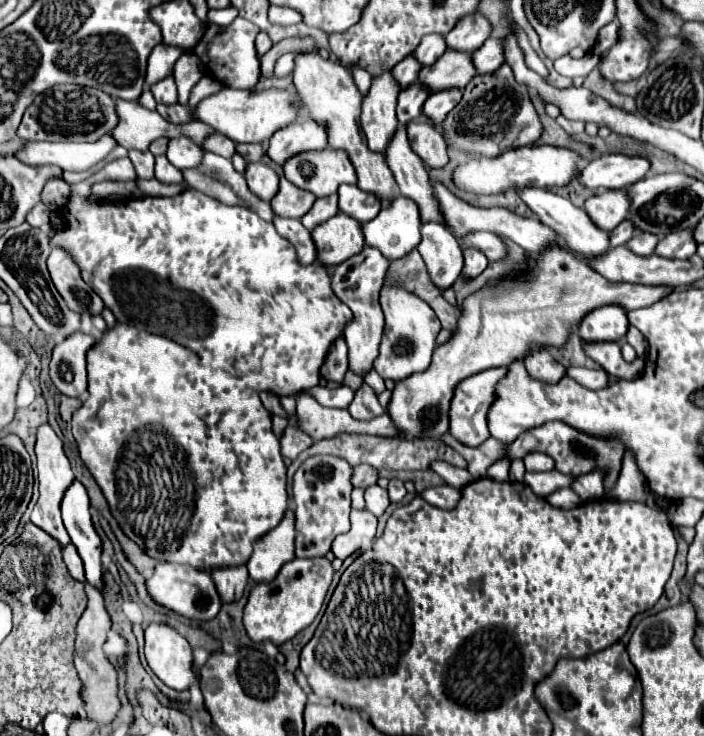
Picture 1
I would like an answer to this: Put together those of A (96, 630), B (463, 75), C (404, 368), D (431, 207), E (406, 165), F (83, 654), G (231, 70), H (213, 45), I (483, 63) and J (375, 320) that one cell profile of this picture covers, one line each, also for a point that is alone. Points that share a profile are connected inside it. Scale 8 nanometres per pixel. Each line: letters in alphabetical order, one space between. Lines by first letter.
A F
B
C
D E
G H
I
J

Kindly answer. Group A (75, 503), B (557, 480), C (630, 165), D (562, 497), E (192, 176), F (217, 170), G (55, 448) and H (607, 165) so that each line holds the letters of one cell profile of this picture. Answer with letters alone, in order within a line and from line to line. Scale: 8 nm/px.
A
B
C H
D
E F
G

